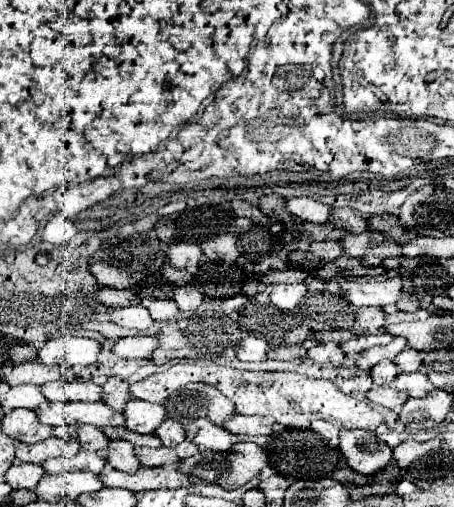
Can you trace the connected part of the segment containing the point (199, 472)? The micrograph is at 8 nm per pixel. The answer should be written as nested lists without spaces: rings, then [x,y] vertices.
[[[237,442],[237,446],[233,446],[233,450],[229,452],[197,452],[193,458],[187,458],[179,464],[185,474],[191,474],[205,482],[217,482],[227,490],[245,486],[251,478],[259,476],[265,466],[269,466],[269,454],[255,442]]]

